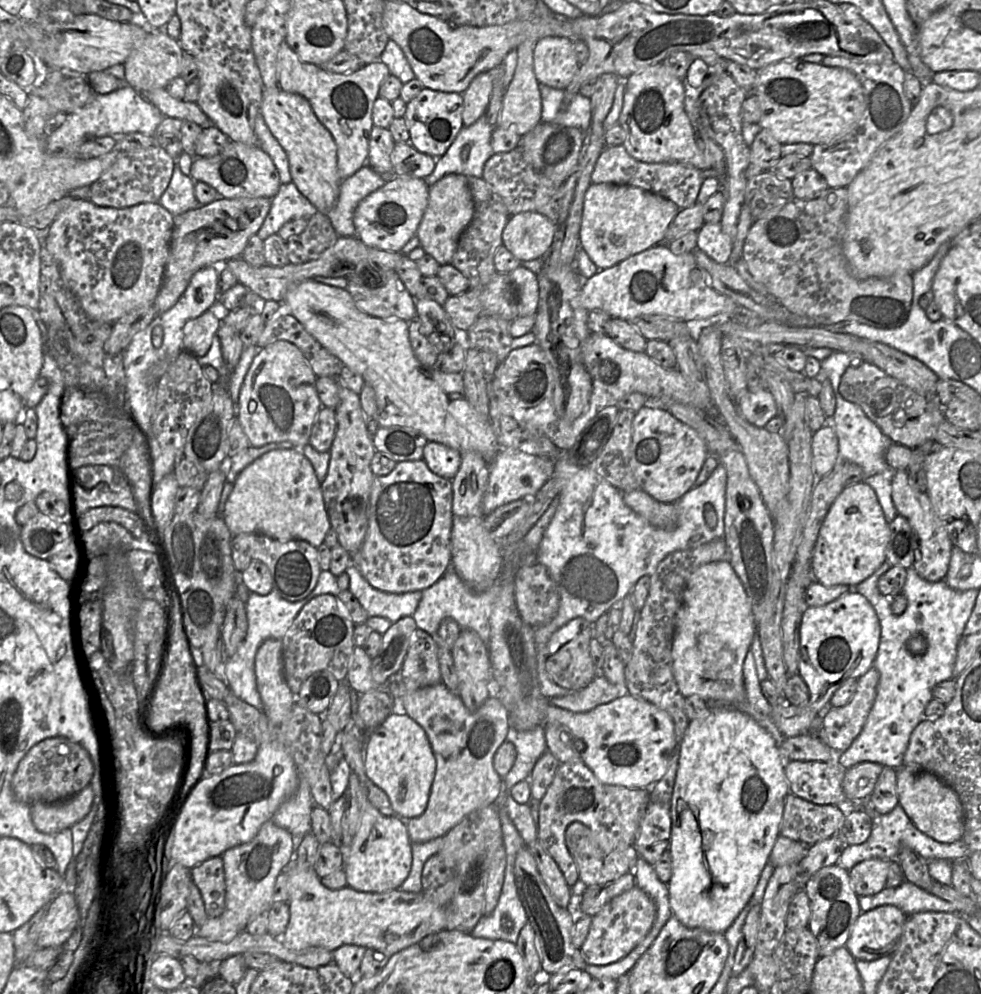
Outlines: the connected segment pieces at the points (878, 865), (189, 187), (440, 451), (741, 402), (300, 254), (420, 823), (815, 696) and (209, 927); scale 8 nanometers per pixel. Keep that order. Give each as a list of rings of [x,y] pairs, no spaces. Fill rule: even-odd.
[[[871,858],[856,864],[850,871],[850,881],[858,896],[869,896],[886,888],[889,869],[896,859]]]
[[[176,163],[170,183],[159,199],[159,204],[173,216],[181,215],[200,206],[194,194],[195,182],[185,175]]]
[[[428,441],[423,460],[435,474],[452,480],[460,469],[462,453],[444,444]]]
[[[768,389],[747,390],[738,399],[738,407],[749,423],[760,428],[778,413],[775,399]]]
[[[317,212],[309,220],[306,229],[287,240],[290,264],[304,264],[316,260],[339,238],[327,214]]]
[[[355,646],[347,673],[348,686],[357,694],[386,689],[404,712],[424,729],[436,759],[436,772],[427,807],[420,816],[409,819],[407,823],[411,843],[425,843],[443,837],[472,811],[493,804],[501,792],[502,777],[495,770],[493,760],[497,749],[506,740],[510,728],[508,711],[499,698],[490,695],[477,711],[471,712],[465,707],[460,696],[449,691],[442,682],[423,688],[408,689],[400,671],[391,676],[385,686],[380,686],[372,679],[371,661],[372,658],[363,647]]]
[[[850,590],[836,600],[822,606],[808,606],[803,613],[799,630],[799,667],[798,673],[809,689],[809,700],[802,706],[772,707],[771,719],[785,737],[810,734],[811,724],[817,716],[821,716],[834,692],[847,680],[859,679],[872,666],[877,655],[880,642],[880,623],[878,616],[865,596],[855,590]]]
[[[273,820],[265,822],[256,836],[247,843],[226,850],[222,857],[225,875],[225,909],[215,918],[209,918],[195,935],[217,940],[233,938],[246,929],[250,920],[260,914],[266,914],[272,906],[273,889],[278,875],[293,861],[295,843],[292,835],[277,826]]]

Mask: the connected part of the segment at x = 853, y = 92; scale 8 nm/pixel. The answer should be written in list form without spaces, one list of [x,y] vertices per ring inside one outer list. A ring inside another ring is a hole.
[[[796,59],[777,62],[756,71],[758,76],[750,94],[755,95],[759,101],[759,125],[782,145],[817,145],[833,141],[850,132],[865,111],[862,84],[847,69]]]

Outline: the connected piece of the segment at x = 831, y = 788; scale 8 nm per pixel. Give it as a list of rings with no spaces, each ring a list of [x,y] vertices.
[[[786,760],[785,763],[790,792],[818,805],[837,805],[847,799],[842,788],[845,771],[838,762]]]

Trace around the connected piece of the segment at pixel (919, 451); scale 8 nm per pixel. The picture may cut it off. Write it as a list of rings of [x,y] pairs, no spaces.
[[[926,441],[915,449],[892,443],[885,452],[885,460],[893,471],[907,473],[911,486],[926,492],[925,458],[935,451],[935,441]]]

